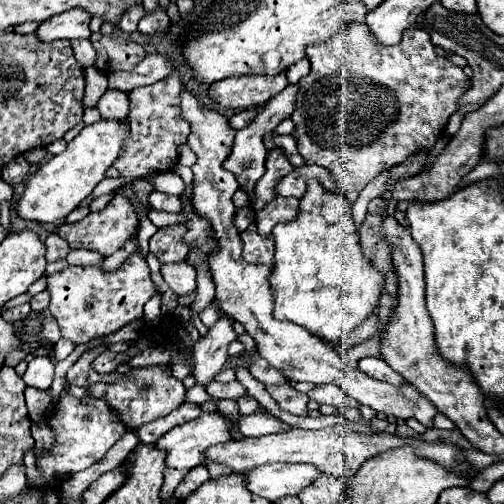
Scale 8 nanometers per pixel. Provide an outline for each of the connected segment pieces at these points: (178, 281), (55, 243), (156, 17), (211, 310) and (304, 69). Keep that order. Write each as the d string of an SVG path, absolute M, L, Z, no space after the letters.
M186 261L160 265L160 275L162 275L164 283L176 295L188 295L188 293L196 291L196 273L194 273L194 267L190 263L186 263Z
M56 233L48 235L48 237L46 237L46 241L44 241L44 245L46 245L46 261L64 259L64 257L68 255L68 251L70 251L68 243L64 243Z
M158 7L152 13L144 13L144 17L138 23L138 31L144 35L154 35L154 33L166 35L168 27L170 27L170 19L162 7Z
M214 299L202 313L200 313L200 319L202 319L202 323L206 325L206 327L212 327L212 323L216 323L216 317L218 317L218 301Z
M304 57L304 59L296 61L296 63L286 71L286 79L288 79L288 83L298 83L304 75L308 75L308 71L310 71L310 63L308 63L308 59Z

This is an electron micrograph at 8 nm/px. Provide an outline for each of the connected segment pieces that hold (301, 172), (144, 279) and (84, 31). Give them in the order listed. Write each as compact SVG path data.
M304 165L304 167L296 167L292 173L284 175L280 179L280 183L274 187L276 195L282 195L282 197L296 197L300 199L306 191L306 181L308 179L320 179L322 187L328 189L328 191L336 191L336 181L332 179L332 173L324 167L318 167L318 165Z
M132 253L118 269L104 271L100 265L78 267L68 265L64 271L48 277L50 291L50 315L60 327L60 335L74 345L88 343L90 339L116 333L118 329L142 321L142 307L146 299L156 293L156 285L150 279L150 269L142 253Z
M76 7L70 11L64 11L60 15L54 15L52 19L44 21L36 35L44 41L56 41L56 39L88 39L90 37L90 15L88 11Z

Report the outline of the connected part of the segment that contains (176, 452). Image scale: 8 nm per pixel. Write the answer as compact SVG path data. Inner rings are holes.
M216 411L216 413L202 413L198 419L194 421L188 421L188 423L182 423L178 427L174 427L172 431L168 431L168 435L162 435L162 439L156 443L158 449L166 451L166 467L164 467L164 485L162 485L162 491L160 491L160 497L162 501L164 499L170 499L176 485L184 479L184 475L194 469L196 465L200 465L200 455L204 449L216 445L216 443L224 443L230 437L230 429L232 425Z

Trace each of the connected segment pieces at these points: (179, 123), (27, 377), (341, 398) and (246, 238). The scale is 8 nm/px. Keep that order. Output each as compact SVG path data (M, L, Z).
M176 73L154 83L152 87L138 87L130 99L130 137L114 161L114 167L122 177L144 177L148 171L166 172L177 162L178 146L186 143L190 135L190 123L180 113L180 79Z
M36 357L28 363L22 379L27 386L47 390L54 379L54 363L48 357Z
M330 383L330 385L318 385L316 389L312 389L308 393L308 397L314 399L316 403L320 403L320 405L328 403L328 405L332 405L336 409L348 407L348 403L350 403L350 407L358 409L358 403L352 401L348 395L344 395L344 391L340 391L340 387L334 387L334 383Z
M248 227L248 231L242 233L242 241L244 241L244 251L242 251L242 259L246 263L264 263L268 267L272 267L272 259L274 259L274 241L272 235L260 235L256 233L256 227Z

